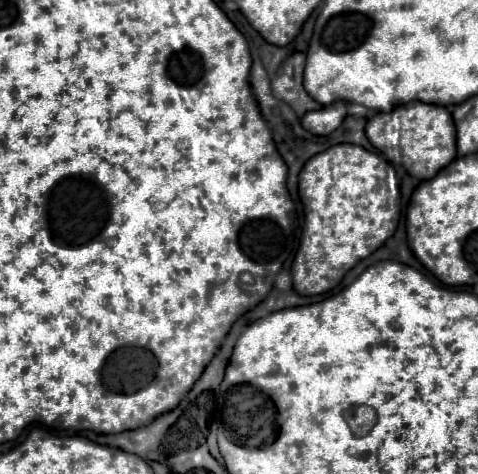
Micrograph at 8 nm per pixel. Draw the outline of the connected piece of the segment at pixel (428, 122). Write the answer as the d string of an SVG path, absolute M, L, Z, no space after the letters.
M409 102L395 107L389 113L379 112L367 122L365 132L369 142L379 148L387 160L394 166L404 166L411 176L419 180L433 178L443 166L447 166L455 158L457 152L453 118L447 108L435 104Z

